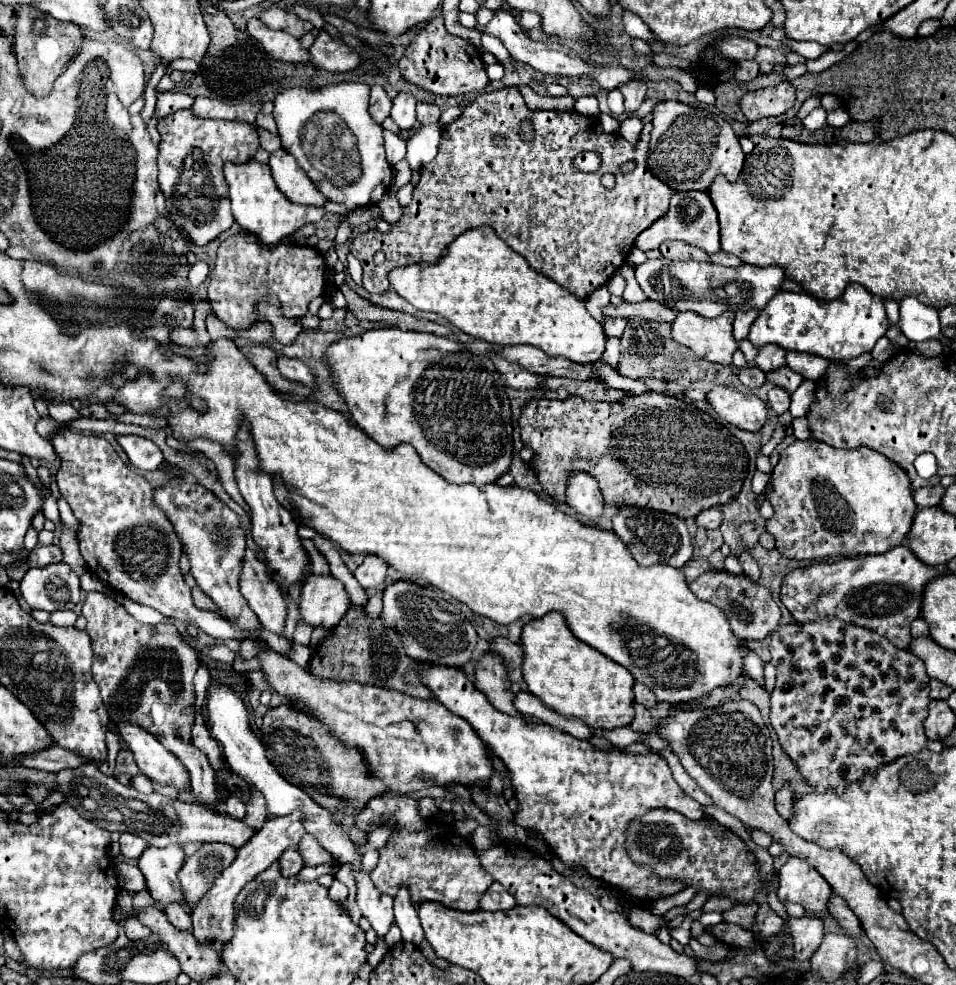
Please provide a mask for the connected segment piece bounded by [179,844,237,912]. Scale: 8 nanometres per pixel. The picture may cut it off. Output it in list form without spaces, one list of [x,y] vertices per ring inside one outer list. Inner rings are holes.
[[[203,844],[179,870],[179,882],[189,910],[193,912],[195,902],[211,888],[213,880],[235,860],[237,850],[229,844]]]

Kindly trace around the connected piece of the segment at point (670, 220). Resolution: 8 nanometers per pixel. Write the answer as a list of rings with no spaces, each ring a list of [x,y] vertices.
[[[675,192],[671,196],[671,204],[665,216],[655,220],[647,230],[643,230],[635,238],[635,246],[641,248],[643,252],[659,248],[667,240],[683,240],[691,246],[703,248],[707,254],[715,254],[721,250],[721,240],[719,240],[719,222],[717,222],[717,210],[709,198],[707,192]]]

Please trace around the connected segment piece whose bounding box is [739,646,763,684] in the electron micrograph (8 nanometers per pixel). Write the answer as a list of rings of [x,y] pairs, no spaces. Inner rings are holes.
[[[741,646],[739,650],[741,650],[741,654],[743,654],[743,666],[745,666],[747,676],[751,676],[751,678],[755,678],[759,684],[763,684],[763,662],[761,662],[761,658],[757,656],[757,652],[753,652],[753,650],[747,648],[747,646]]]

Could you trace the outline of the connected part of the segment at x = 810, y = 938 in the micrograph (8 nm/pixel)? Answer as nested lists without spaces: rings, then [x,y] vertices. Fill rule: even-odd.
[[[815,916],[805,918],[789,918],[791,924],[791,936],[793,936],[793,960],[805,962],[809,960],[815,950],[821,946],[823,940],[823,920]]]

